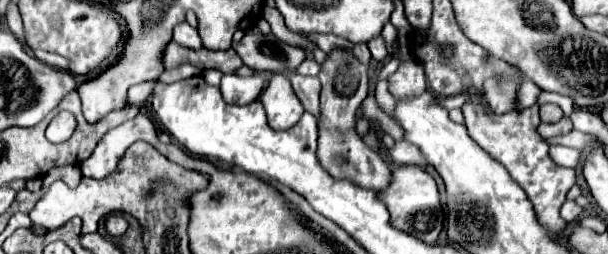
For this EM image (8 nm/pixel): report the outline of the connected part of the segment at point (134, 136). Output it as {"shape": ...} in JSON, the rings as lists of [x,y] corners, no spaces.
{"shape":[[[139,114],[137,118],[127,120],[119,124],[117,128],[109,130],[98,142],[91,158],[81,162],[83,176],[107,178],[109,174],[117,170],[117,164],[123,158],[123,152],[127,152],[127,148],[137,140],[144,140],[153,146],[159,146],[157,130],[145,114]]]}

